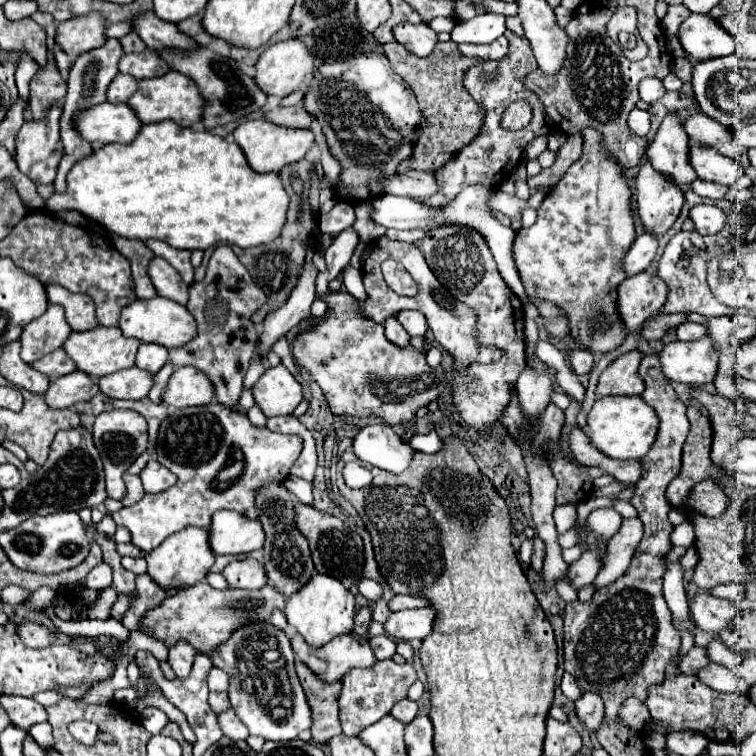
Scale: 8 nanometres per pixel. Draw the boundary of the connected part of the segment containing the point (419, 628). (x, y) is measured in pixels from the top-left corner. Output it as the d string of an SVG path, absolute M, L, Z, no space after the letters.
M427 608L419 610L401 610L401 612L391 612L391 616L385 620L383 630L389 638L409 642L413 638L423 640L431 630L435 622L437 612Z

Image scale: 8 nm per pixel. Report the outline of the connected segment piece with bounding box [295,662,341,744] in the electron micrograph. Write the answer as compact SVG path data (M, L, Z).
M295 662L297 676L301 680L301 686L305 690L307 702L311 706L311 718L313 718L313 740L317 744L327 744L333 736L341 734L341 724L337 716L337 698L341 692L341 682L325 684L321 682L303 662Z

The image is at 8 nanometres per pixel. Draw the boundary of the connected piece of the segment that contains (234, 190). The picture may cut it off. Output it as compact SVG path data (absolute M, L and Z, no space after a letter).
M163 120L159 124L143 124L137 138L129 144L103 144L101 148L93 150L93 154L89 154L87 158L79 160L67 174L67 190L63 194L55 192L49 200L47 200L47 206L57 212L57 210L77 210L79 214L83 214L85 218L101 224L107 232L111 234L117 234L121 238L127 238L127 240L141 240L141 242L147 242L147 240L161 240L161 242L167 242L169 246L173 248L183 248L183 250L205 250L209 246L215 246L215 244L237 244L239 248L251 248L251 246L259 246L259 244L267 244L271 240L275 240L279 234L281 234L281 228L285 224L285 218L287 218L287 208L289 208L289 196L281 184L281 178L279 174L255 174L241 148L235 144L235 142L225 142L221 136L213 136L213 134L207 134L205 130L203 132L193 132L191 128L181 128L177 126L175 122L171 120Z

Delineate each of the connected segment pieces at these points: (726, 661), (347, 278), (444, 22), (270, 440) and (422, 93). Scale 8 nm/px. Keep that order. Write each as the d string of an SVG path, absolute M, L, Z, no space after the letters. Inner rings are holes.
M719 638L713 640L707 646L707 654L709 654L711 662L721 664L721 666L727 666L729 670L735 670L735 666L739 666L739 662L741 662L741 656L735 654L735 652L731 652Z
M347 264L341 274L343 274L343 286L347 288L347 292L351 292L355 298L365 298L365 290L363 290L363 282L361 282L361 270Z
M435 18L433 22L429 22L429 28L435 32L451 32L455 26L453 18Z
M205 404L205 406L191 406L191 408L175 410L171 416L167 416L167 418L161 422L161 428L159 428L159 438L157 438L157 462L159 462L161 466L169 468L169 470L177 476L175 486L171 486L169 490L165 490L165 492L161 492L161 494L145 494L145 496L143 496L139 502L135 502L133 506L121 508L121 510L113 512L111 516L113 516L113 520L115 520L115 524L117 524L117 526L125 526L125 528L131 532L131 538L133 538L131 542L133 542L133 546L141 548L143 552L149 552L149 550L157 548L157 546L159 546L159 544L161 544L167 536L171 536L171 534L175 534L175 532L179 532L179 530L183 530L183 528L187 528L187 526L207 528L207 526L211 524L211 514L213 514L215 510L221 510L221 508L235 510L235 512L245 514L245 516L249 516L249 518L257 518L257 516L259 516L259 510L257 510L257 506L255 506L255 494L257 494L257 492L259 492L265 484L271 484L271 482L283 482L283 480L289 476L289 470L291 470L293 462L299 458L301 450L303 450L303 440L301 440L299 436L295 436L295 434L277 434L277 432L271 432L269 428L255 428L255 426L249 422L249 418L247 418L247 416L243 416L243 414L235 412L235 410L227 408L227 406L219 406L219 404Z
M451 40L437 42L433 54L429 54L427 58L413 56L411 52L403 50L403 46L397 42L383 44L383 54L391 62L391 68L395 68L395 74L399 74L417 96L419 110L425 118L423 124L417 128L413 154L411 158L399 164L399 172L407 172L413 168L435 172L447 160L451 160L451 156L457 150L461 150L467 142L471 142L479 134L479 126L483 124L483 108L463 88L465 70L471 64L477 64L479 60L459 54L457 44Z

